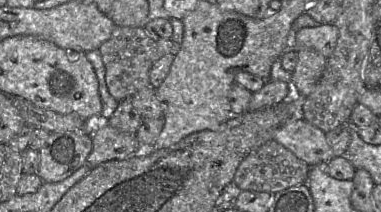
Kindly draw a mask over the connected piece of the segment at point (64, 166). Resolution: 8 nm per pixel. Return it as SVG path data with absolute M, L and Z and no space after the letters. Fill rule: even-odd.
M85 131L50 133L45 146L39 150L39 177L44 183L56 183L66 179L86 163L92 146L92 136Z

